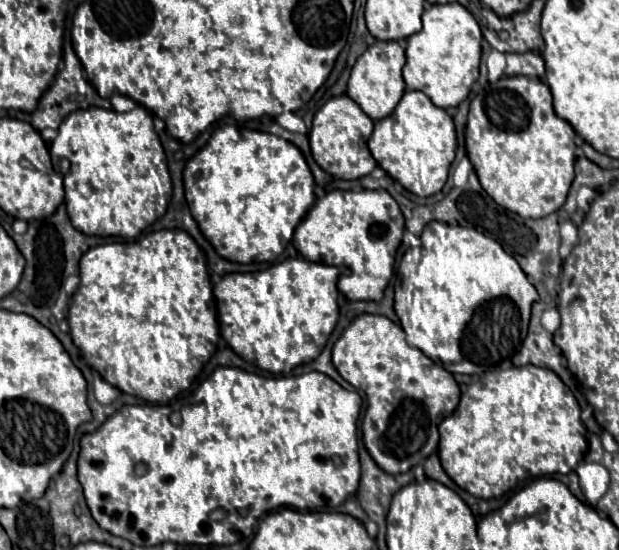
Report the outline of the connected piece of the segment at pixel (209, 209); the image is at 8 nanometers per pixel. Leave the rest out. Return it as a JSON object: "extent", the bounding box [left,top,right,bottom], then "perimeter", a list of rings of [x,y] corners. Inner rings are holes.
{"extent":[183,121,315,263],"perimeter":[[[235,121],[219,127],[209,143],[186,162],[183,183],[185,199],[199,229],[221,257],[235,263],[265,263],[277,259],[291,241],[299,219],[303,219],[315,201],[315,181],[303,153],[277,135],[245,129]]]}

